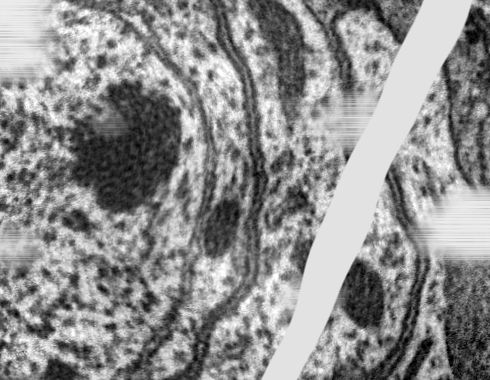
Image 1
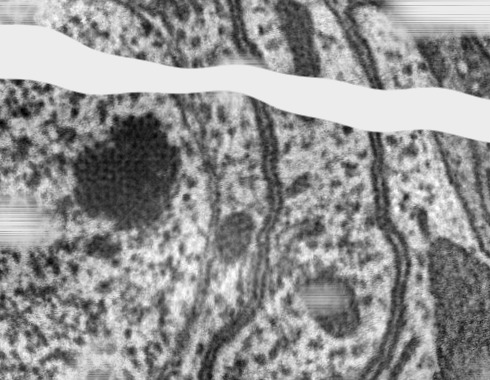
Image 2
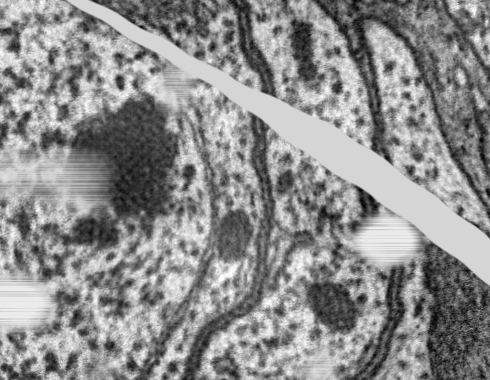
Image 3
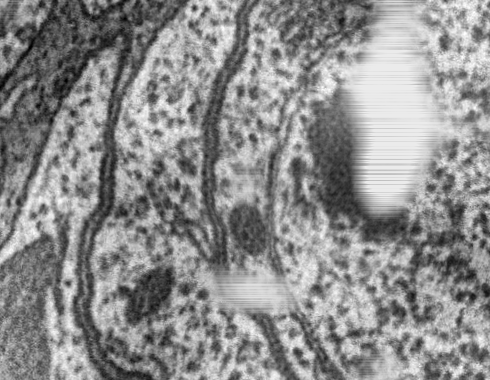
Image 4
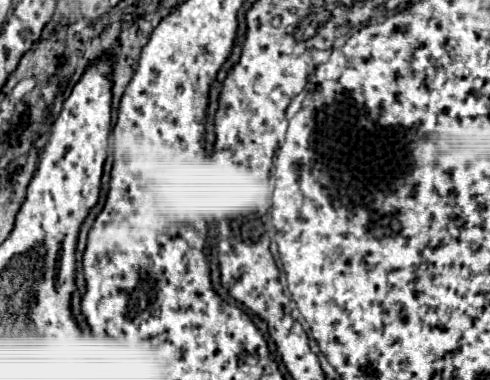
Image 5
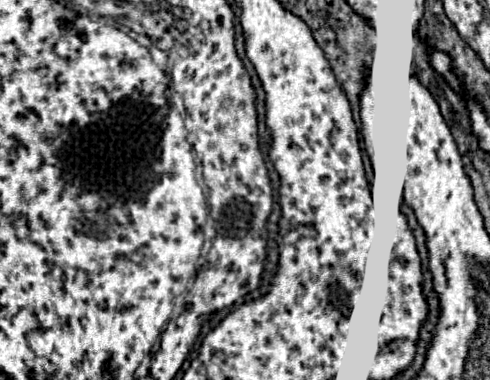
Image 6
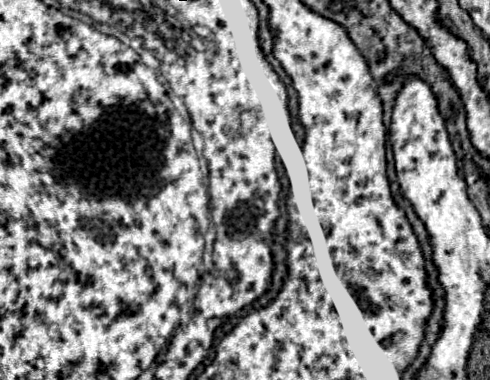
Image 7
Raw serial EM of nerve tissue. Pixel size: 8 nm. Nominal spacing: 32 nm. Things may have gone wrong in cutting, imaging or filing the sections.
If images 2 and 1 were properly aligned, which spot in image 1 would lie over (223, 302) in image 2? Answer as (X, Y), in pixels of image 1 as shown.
(215, 285)

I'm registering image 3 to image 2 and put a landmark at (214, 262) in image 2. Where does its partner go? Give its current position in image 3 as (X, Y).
(213, 260)

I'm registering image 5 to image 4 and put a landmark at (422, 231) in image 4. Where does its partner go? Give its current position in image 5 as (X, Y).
(422, 233)

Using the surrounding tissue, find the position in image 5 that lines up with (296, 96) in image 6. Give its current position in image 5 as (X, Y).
(170, 98)

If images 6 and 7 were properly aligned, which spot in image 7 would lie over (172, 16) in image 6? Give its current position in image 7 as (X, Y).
(164, 22)

